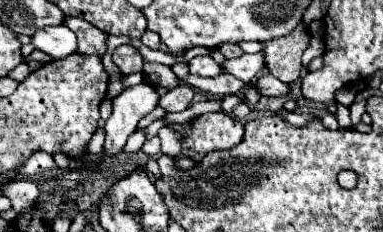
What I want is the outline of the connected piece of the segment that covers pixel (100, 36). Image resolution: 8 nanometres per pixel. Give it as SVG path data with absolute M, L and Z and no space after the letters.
M65 17L63 23L77 35L77 39L79 39L79 53L99 55L99 57L105 55L105 49L107 49L105 39L107 39L107 35L103 31L99 31L93 25L89 25L81 17Z

